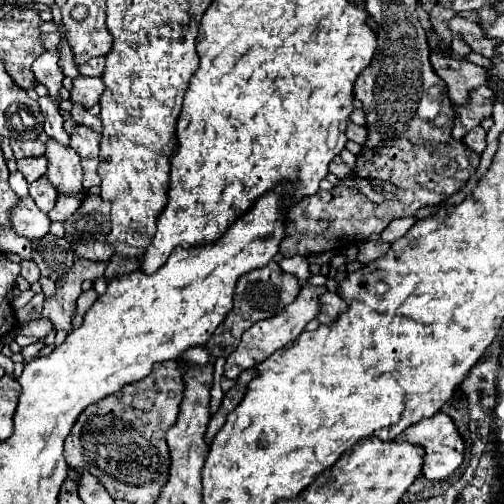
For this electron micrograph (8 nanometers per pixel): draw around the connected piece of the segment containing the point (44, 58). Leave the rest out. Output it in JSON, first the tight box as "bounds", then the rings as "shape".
{"bounds":[31,51,63,104],"shape":[[[43,51],[31,65],[31,71],[35,73],[35,79],[47,87],[51,97],[56,99],[58,104],[62,102],[59,91],[62,88],[63,73],[57,65],[59,53],[57,51]]]}

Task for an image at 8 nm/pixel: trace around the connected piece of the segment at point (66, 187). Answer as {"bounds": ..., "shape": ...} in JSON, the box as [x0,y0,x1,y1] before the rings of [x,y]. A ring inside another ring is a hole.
{"bounds":[47,139,83,193],"shape":[[[47,139],[47,179],[57,187],[59,193],[79,193],[83,191],[81,179],[83,179],[83,169],[79,155],[69,147],[61,145],[55,139]]]}

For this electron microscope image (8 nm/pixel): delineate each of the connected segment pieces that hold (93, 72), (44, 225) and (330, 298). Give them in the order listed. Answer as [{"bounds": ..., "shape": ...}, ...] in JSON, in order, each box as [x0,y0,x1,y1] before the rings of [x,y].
[{"bounds":[77,57,105,77],"shape":[[[93,57],[91,61],[83,63],[77,67],[79,75],[87,75],[87,77],[101,77],[103,69],[105,69],[105,59],[103,57]]]},{"bounds":[11,195,51,239],"shape":[[[29,195],[19,199],[19,205],[15,205],[11,213],[11,221],[15,221],[15,231],[29,239],[39,239],[45,233],[49,233],[51,223],[49,217],[43,211],[39,211],[39,207]]]},{"bounds":[317,293,345,325],"shape":[[[323,293],[319,297],[319,301],[321,301],[321,311],[319,311],[317,319],[323,325],[333,323],[339,317],[339,313],[345,311],[345,301],[341,297],[337,297],[337,293]]]}]

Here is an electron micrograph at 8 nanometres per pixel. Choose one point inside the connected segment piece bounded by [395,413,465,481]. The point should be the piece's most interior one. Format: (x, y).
(443, 446)

